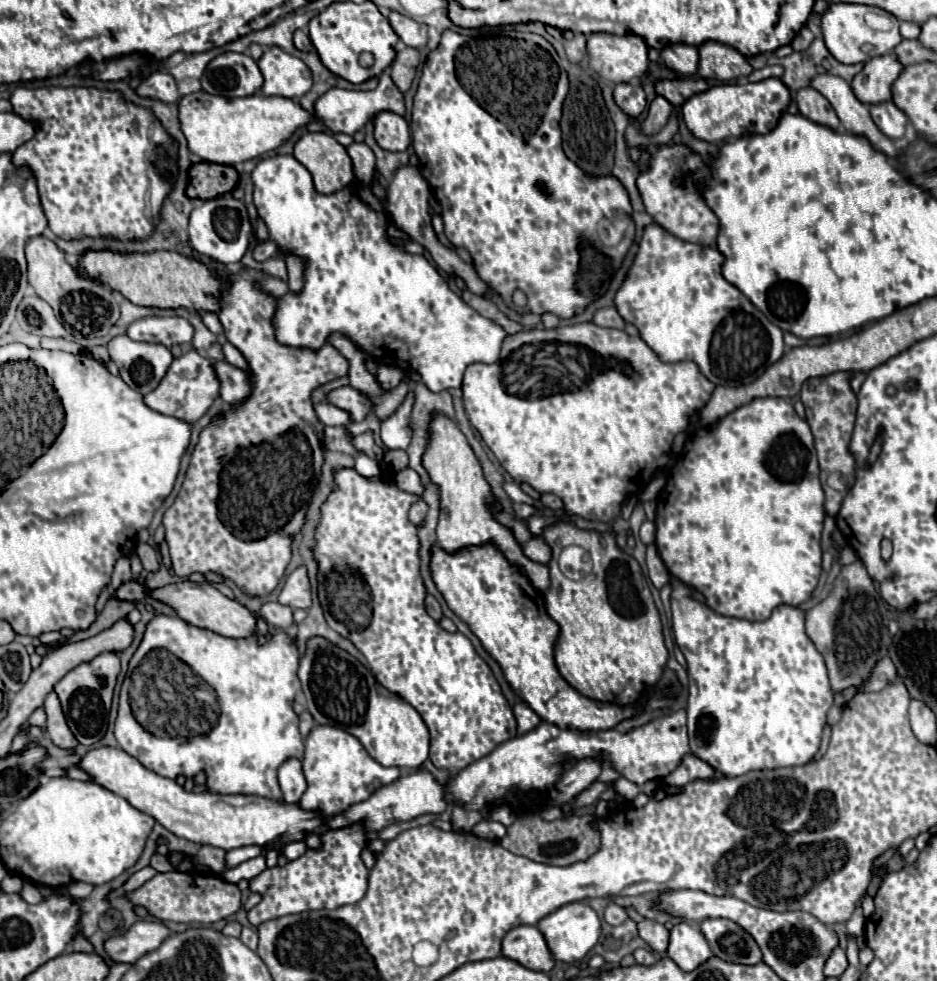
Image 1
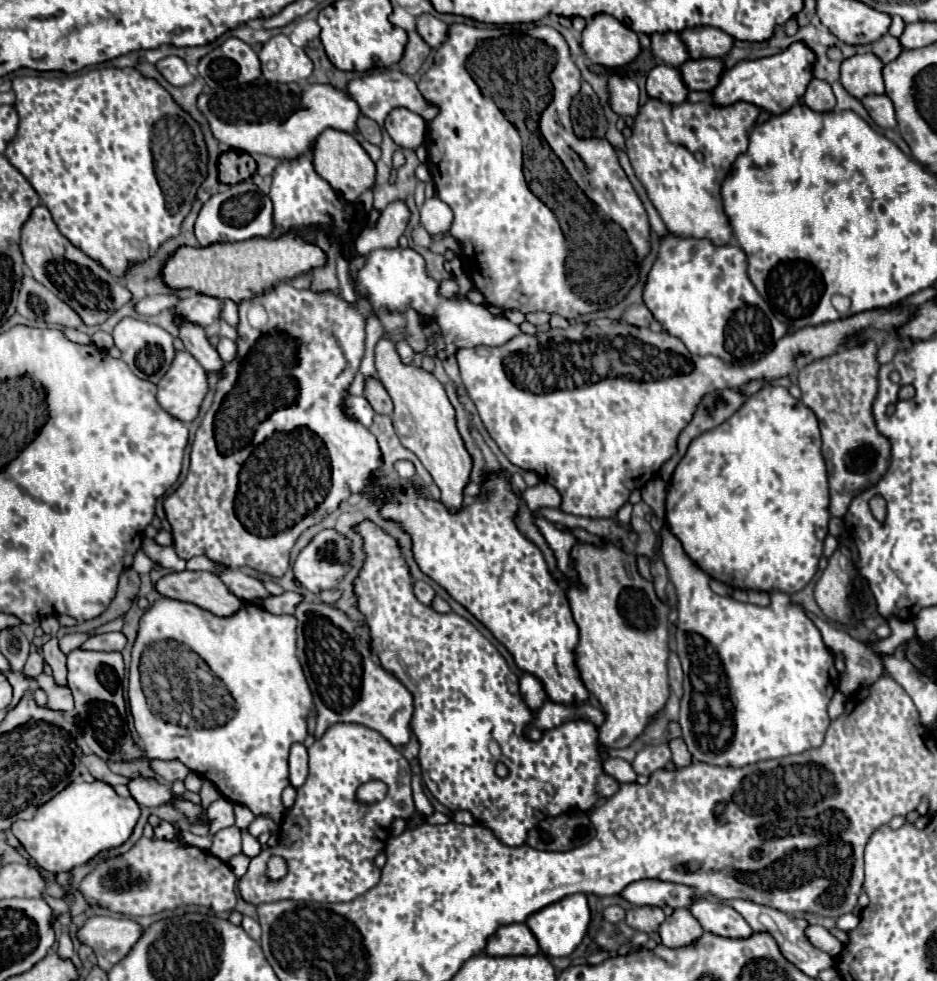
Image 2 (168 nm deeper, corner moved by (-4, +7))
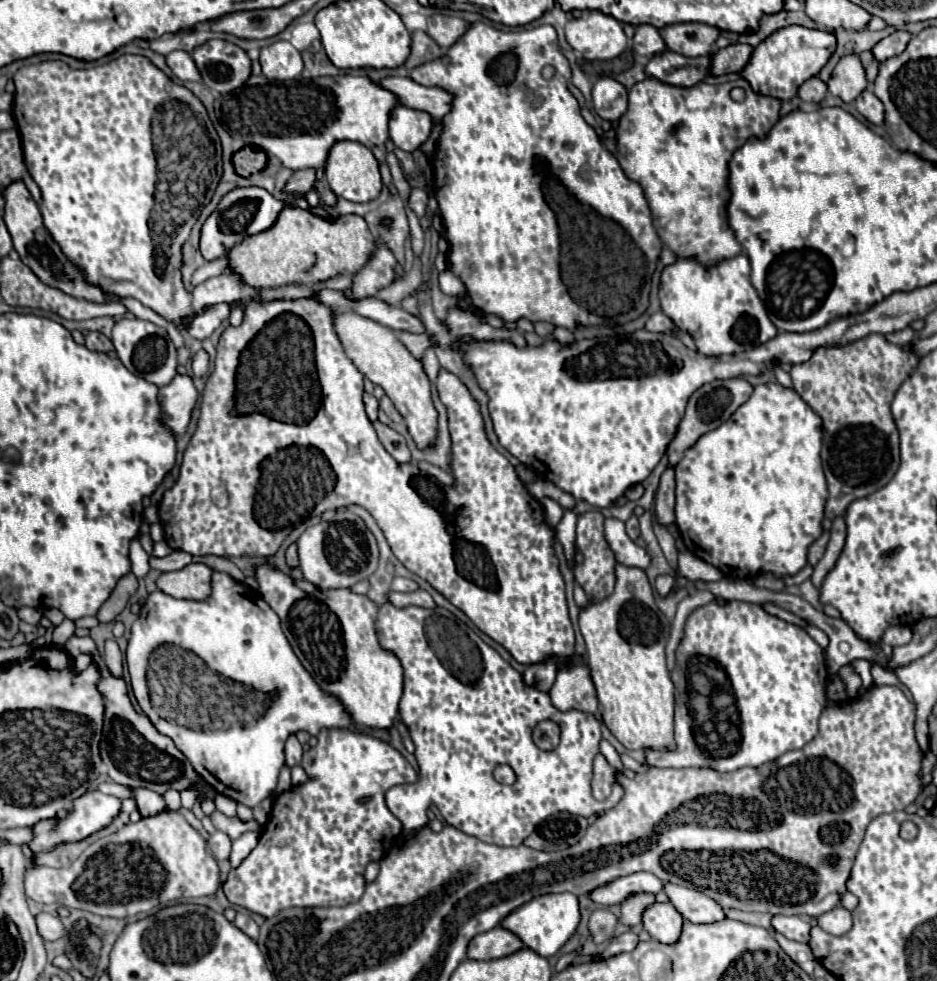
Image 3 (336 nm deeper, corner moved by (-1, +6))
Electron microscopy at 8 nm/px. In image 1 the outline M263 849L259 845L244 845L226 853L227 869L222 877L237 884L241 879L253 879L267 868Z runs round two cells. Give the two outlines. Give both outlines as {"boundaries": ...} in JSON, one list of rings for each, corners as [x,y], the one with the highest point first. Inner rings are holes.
{"boundaries":[[[[244,845],[241,848],[231,849],[226,853],[226,865],[228,868],[236,867],[243,861],[261,856],[261,853],[263,849],[259,845]]],[[[262,854],[261,856],[253,857],[253,859],[248,859],[248,861],[243,861],[236,867],[227,868],[222,877],[229,883],[237,884],[241,879],[253,879],[266,868],[265,856]]]]}

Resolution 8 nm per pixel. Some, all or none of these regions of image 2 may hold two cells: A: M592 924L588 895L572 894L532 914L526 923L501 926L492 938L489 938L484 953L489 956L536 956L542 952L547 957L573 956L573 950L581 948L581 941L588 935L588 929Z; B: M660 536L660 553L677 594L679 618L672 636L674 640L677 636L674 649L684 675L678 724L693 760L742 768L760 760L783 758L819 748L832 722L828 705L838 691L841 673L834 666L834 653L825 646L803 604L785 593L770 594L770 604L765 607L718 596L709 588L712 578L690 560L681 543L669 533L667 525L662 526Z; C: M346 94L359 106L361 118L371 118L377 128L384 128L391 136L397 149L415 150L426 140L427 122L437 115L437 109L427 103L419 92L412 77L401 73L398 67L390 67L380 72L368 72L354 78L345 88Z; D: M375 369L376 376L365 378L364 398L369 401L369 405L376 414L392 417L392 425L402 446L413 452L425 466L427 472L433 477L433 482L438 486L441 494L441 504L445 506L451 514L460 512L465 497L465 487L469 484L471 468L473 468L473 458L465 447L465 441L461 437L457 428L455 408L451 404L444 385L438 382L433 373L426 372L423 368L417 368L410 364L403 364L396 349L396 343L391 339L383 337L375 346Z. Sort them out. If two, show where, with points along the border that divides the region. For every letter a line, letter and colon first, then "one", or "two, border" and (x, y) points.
A: two, border (526, 922), (534, 937), (541, 951)
B: one
C: two, border (426, 122), (418, 113), (399, 106), (395, 107), (384, 118), (384, 127)
D: two, border (377, 375), (392, 400), (392, 416)

